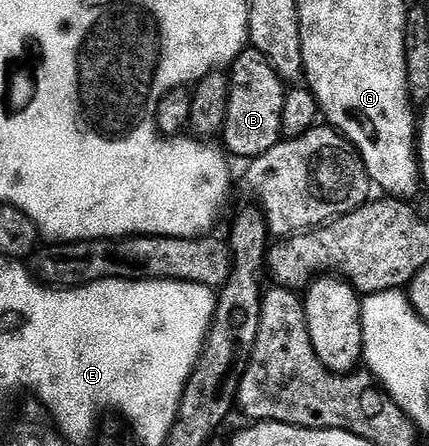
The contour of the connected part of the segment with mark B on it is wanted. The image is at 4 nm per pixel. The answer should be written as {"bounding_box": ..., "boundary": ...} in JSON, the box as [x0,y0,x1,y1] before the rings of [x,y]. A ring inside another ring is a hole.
{"bounding_box":[226,49,286,161],"boundary":[[[255,49],[247,50],[231,68],[231,91],[229,93],[229,113],[226,128],[228,143],[226,147],[233,156],[251,161],[259,155],[265,155],[270,149],[274,149],[276,143],[281,142],[284,135],[284,96],[286,94],[285,80],[268,63],[268,60]]]}

